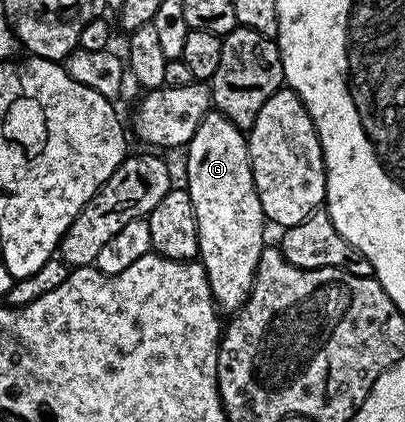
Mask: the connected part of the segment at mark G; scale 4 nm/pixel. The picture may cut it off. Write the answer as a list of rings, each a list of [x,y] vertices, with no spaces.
[[[213,110],[202,118],[202,126],[194,130],[194,138],[190,138],[186,145],[187,152],[186,187],[198,218],[198,260],[206,270],[217,309],[224,314],[234,314],[246,302],[254,286],[258,258],[262,258],[262,250],[266,246],[266,217],[254,186],[248,138],[241,128],[230,122],[230,118]]]

